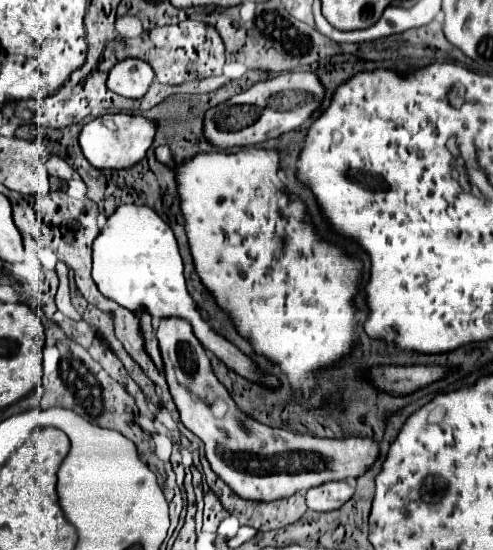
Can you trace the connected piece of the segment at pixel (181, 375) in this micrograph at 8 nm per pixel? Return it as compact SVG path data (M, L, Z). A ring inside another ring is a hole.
M162 319L158 325L158 341L160 341L160 353L164 361L164 377L170 385L170 395L178 407L180 421L186 429L190 429L196 437L200 437L206 445L206 459L212 467L212 471L238 493L238 497L246 497L248 501L276 501L290 497L294 493L302 493L310 487L318 487L328 481L344 481L348 477L362 475L368 465L374 463L378 457L378 443L372 439L362 437L346 437L346 439L322 439L314 435L296 435L286 429L274 429L268 425L262 425L248 417L242 411L234 411L232 405L234 399L230 397L228 389L218 381L216 373L212 371L210 359L206 349L196 341L190 323L184 319ZM216 397L224 397L228 409L224 413L216 413L212 409L212 403Z

